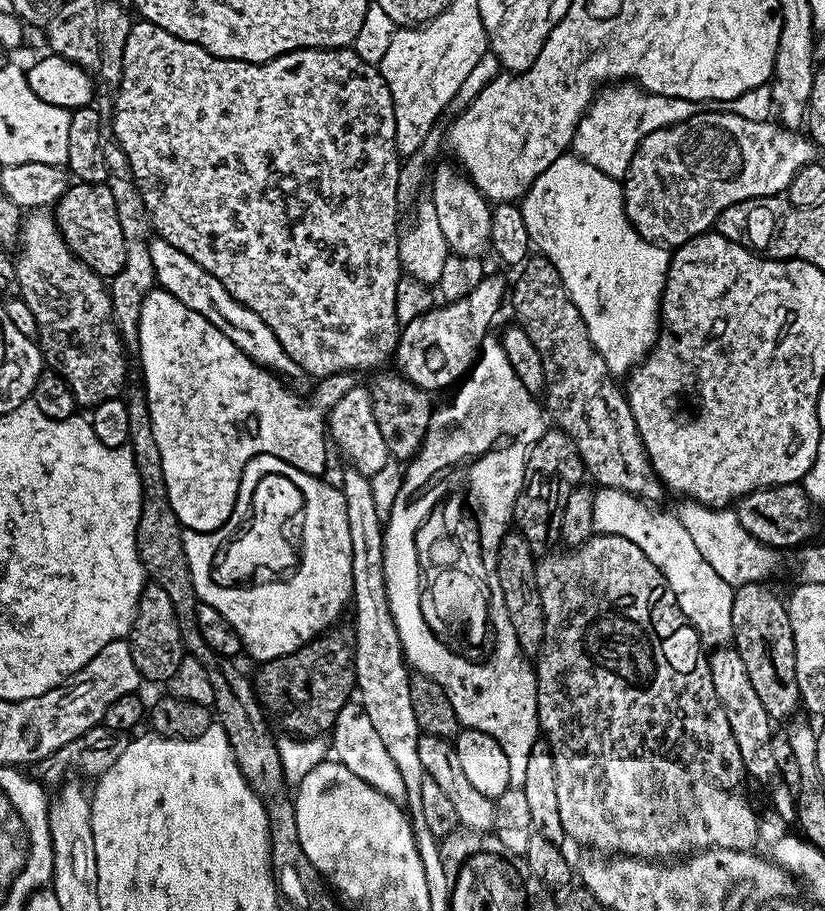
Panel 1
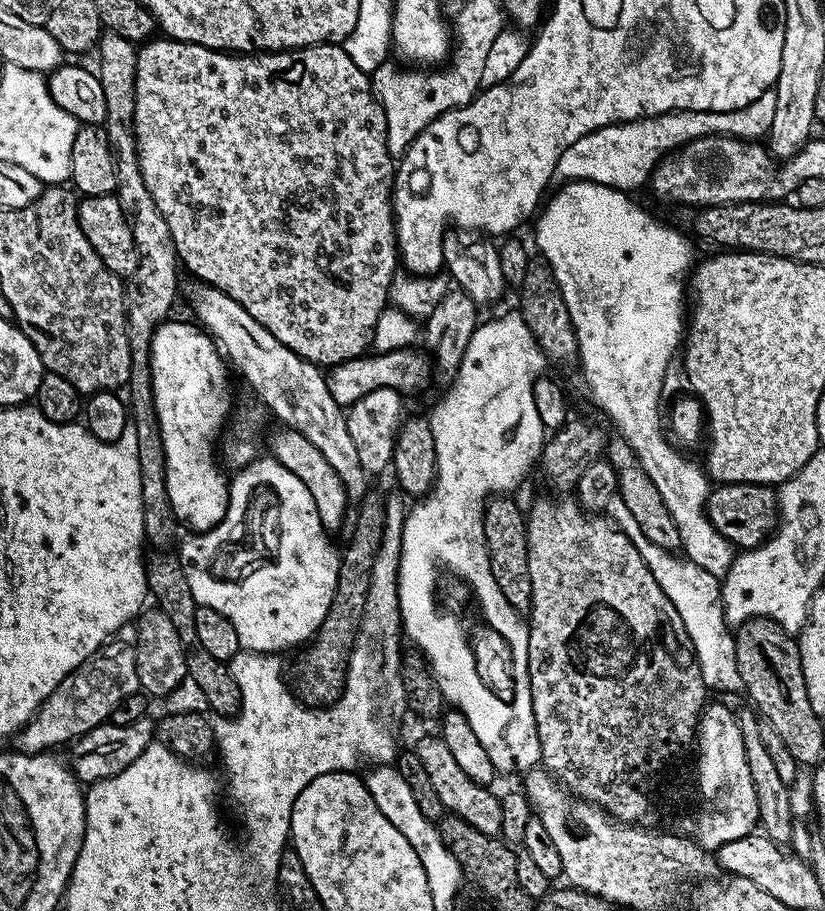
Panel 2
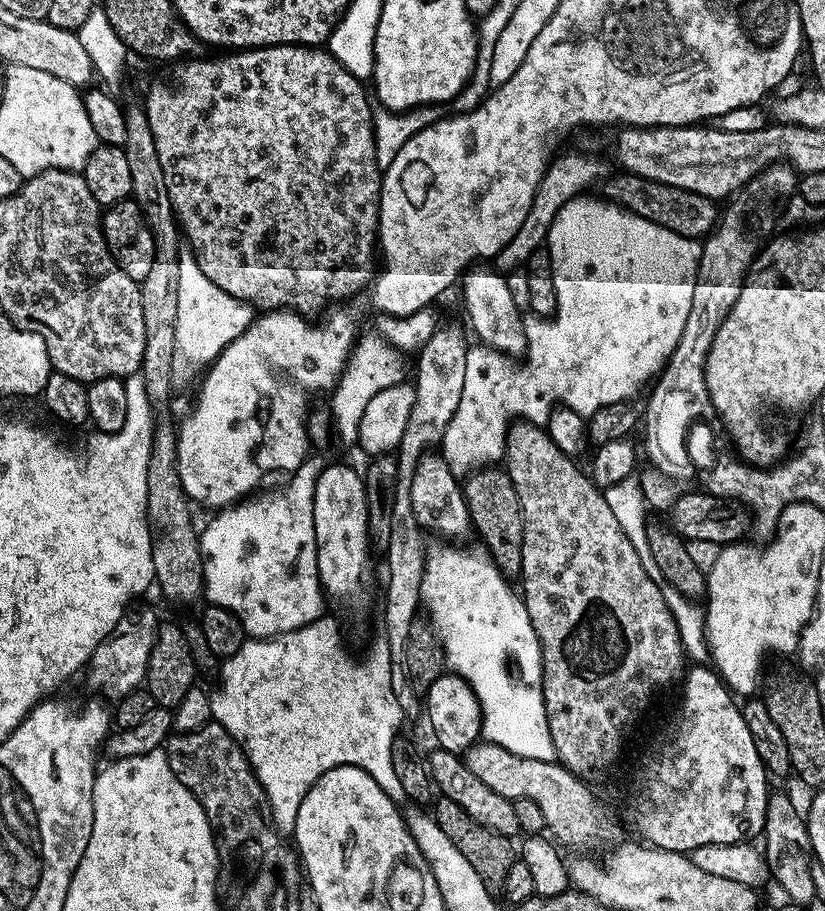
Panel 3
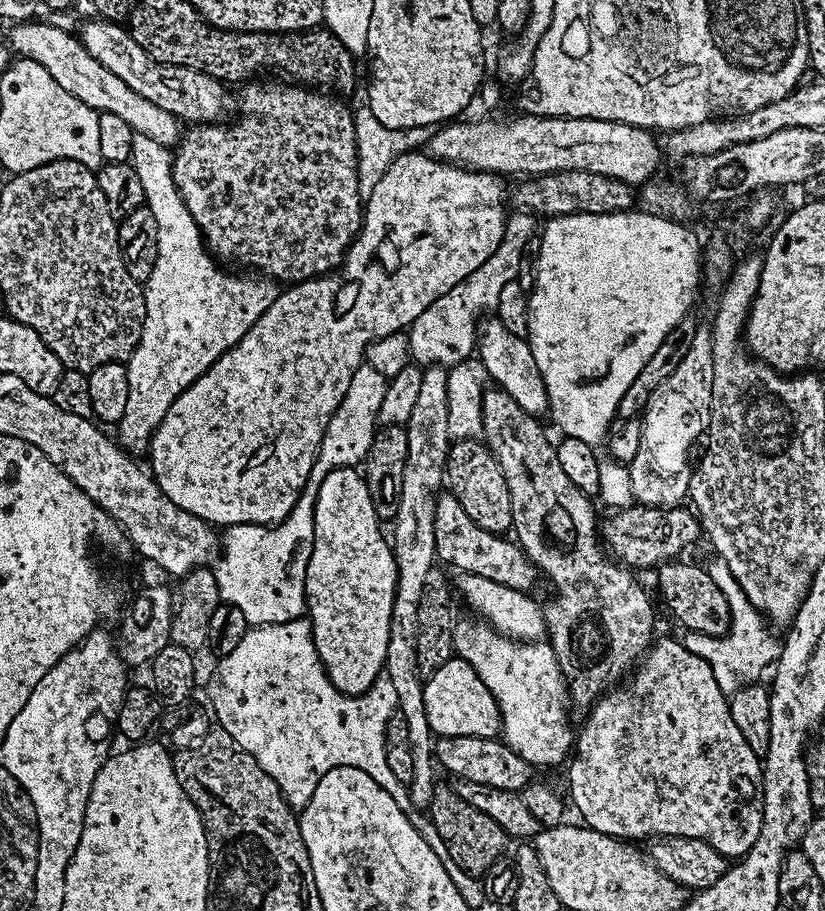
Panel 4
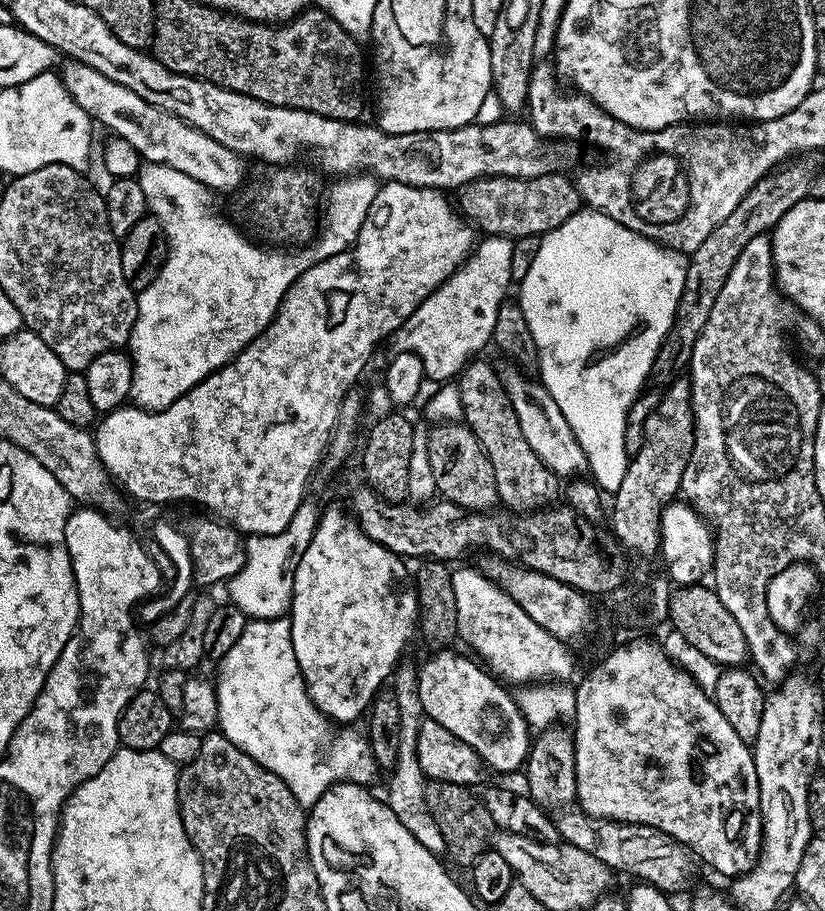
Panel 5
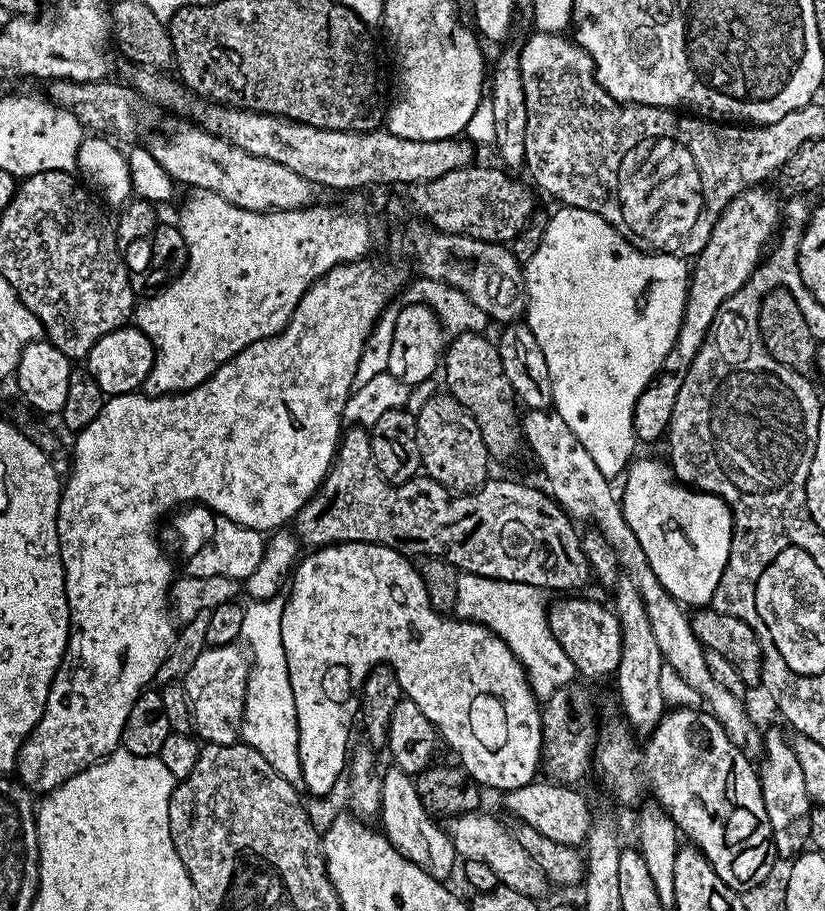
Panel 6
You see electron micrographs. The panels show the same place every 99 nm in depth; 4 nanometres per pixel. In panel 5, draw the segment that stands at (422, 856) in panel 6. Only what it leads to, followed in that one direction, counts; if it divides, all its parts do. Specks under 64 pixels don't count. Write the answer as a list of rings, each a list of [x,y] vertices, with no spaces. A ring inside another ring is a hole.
[[[401,663],[395,669],[394,675],[391,677],[391,679],[393,678],[392,684],[390,684],[391,691],[395,692],[398,698],[400,746],[398,748],[398,762],[390,770],[392,781],[388,784],[386,803],[390,806],[390,810],[394,810],[398,822],[402,822],[402,826],[406,826],[406,830],[410,830],[410,834],[414,834],[414,838],[418,838],[418,842],[422,842],[422,846],[426,846],[426,850],[440,854],[445,851],[445,846],[438,825],[434,822],[434,818],[431,817],[430,810],[427,808],[426,788],[428,780],[422,770],[421,763],[418,762],[418,730],[421,720],[425,719],[422,698],[418,694],[418,668],[415,663],[413,665],[403,664]]]

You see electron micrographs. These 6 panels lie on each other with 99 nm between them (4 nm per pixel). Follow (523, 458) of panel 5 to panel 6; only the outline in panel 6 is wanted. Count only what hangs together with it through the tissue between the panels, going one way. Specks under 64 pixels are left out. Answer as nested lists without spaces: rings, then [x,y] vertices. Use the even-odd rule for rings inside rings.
[[[463,332],[461,336],[452,336],[451,339],[449,339],[449,344],[447,341],[446,347],[443,349],[442,352],[442,376],[444,372],[444,380],[446,383],[448,383],[447,391],[452,395],[456,401],[461,404],[464,409],[471,414],[472,417],[475,418],[475,420],[478,422],[478,430],[482,430],[482,442],[486,442],[486,450],[488,451],[489,457],[493,461],[496,460],[508,460],[512,456],[512,451],[515,450],[516,447],[521,447],[522,444],[522,428],[521,425],[518,423],[518,412],[516,416],[516,408],[518,409],[517,401],[514,399],[514,395],[512,392],[512,388],[510,386],[510,382],[507,381],[506,374],[503,373],[502,370],[502,362],[499,361],[499,354],[497,350],[497,345],[493,343],[493,341],[490,339],[490,341],[487,340],[487,335],[478,333],[478,332]]]

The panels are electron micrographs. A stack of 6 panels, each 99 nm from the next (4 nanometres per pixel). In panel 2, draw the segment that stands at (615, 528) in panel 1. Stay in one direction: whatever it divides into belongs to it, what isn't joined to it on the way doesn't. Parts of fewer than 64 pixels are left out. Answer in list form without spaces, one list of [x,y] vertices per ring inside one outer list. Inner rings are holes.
[[[618,498],[611,500],[608,503],[607,515],[611,517],[617,528],[621,528],[630,537],[638,554],[642,554],[650,574],[654,574],[658,586],[662,586],[666,598],[674,602],[674,610],[678,610],[684,623],[688,643],[691,644],[692,651],[696,653],[696,660],[700,663],[700,673],[704,679],[705,689],[712,691],[713,688],[716,692],[737,691],[739,693],[744,683],[736,665],[736,641],[728,621],[724,618],[724,604],[720,601],[721,581],[683,555],[669,554],[654,542],[644,539],[638,522],[634,522],[634,514],[626,510],[626,502]]]

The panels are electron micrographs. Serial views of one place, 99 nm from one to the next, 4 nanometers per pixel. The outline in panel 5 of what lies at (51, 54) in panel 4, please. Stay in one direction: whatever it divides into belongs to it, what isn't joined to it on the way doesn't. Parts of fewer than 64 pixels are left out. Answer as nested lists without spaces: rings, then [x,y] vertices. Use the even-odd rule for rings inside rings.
[[[68,62],[62,71],[62,79],[66,90],[86,110],[97,125],[112,131],[113,137],[130,142],[134,150],[138,150],[141,161],[150,164],[174,166],[174,170],[182,170],[182,174],[190,174],[198,182],[217,193],[232,192],[244,180],[245,161],[236,153],[226,150],[222,142],[214,142],[202,130],[190,126],[174,114],[155,108],[146,98],[138,98],[134,90],[126,90],[126,86],[118,86],[118,82],[110,82],[98,70],[85,64]]]

